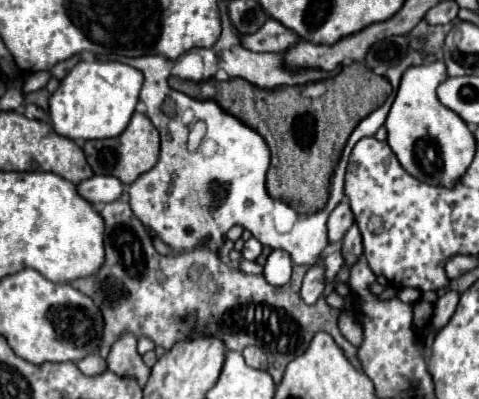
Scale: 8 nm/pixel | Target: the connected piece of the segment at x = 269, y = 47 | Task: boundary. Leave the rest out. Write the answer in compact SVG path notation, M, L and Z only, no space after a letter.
M272 18L256 34L242 36L242 44L254 52L282 52L294 46L294 42L300 42L298 34Z

